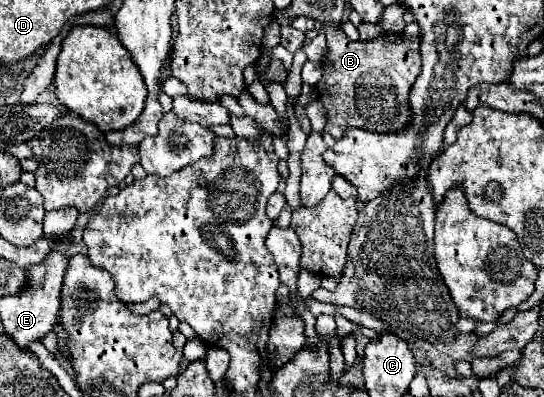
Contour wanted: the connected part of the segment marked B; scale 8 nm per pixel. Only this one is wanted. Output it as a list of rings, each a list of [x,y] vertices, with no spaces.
[[[323,23],[321,29],[327,35],[327,55],[323,59],[323,77],[315,91],[327,111],[325,131],[341,139],[349,127],[377,133],[403,129],[411,119],[409,89],[421,69],[419,37],[395,35],[395,41],[389,37],[351,41],[339,25]]]

